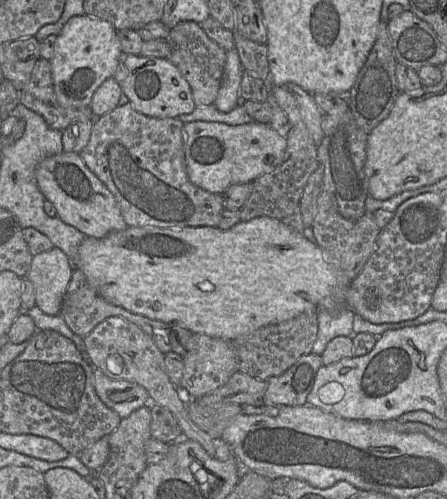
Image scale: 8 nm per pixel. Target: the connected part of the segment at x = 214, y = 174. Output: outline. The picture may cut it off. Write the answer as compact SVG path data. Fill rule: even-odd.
M194 121L184 124L183 130L188 177L197 187L214 194L223 194L231 185L254 182L272 172L283 161L287 149L286 137L279 134L270 124L251 122L227 125L219 122Z

